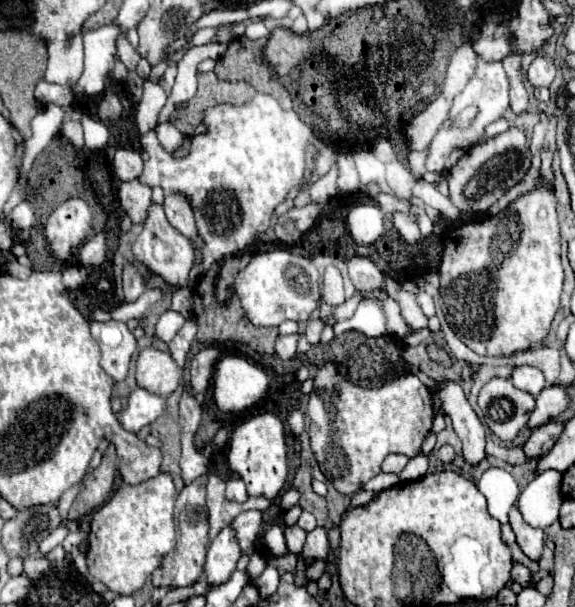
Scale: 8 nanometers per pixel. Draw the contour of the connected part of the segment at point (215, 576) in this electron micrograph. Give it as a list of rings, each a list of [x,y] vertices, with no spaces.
[[[224,526],[208,546],[204,574],[210,586],[218,586],[226,582],[230,574],[236,570],[238,558],[240,558],[240,548],[238,548],[236,532],[232,526]]]

